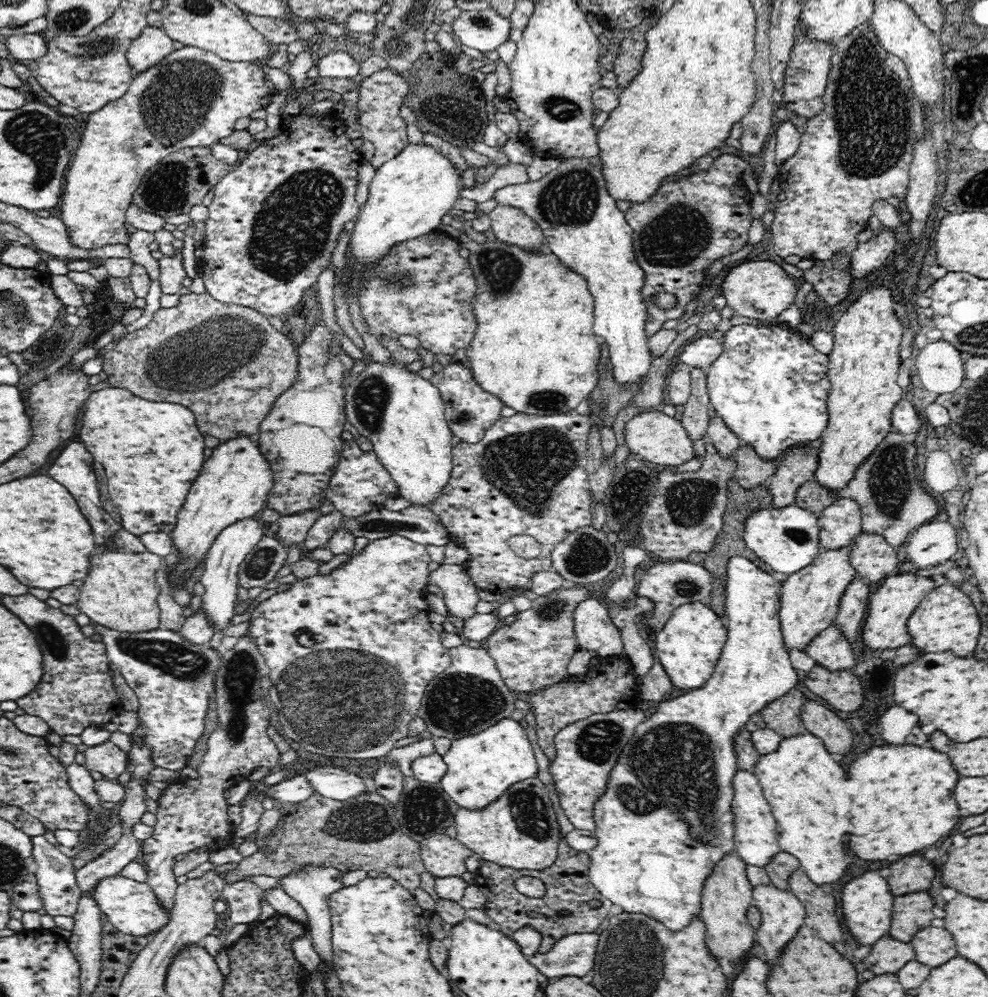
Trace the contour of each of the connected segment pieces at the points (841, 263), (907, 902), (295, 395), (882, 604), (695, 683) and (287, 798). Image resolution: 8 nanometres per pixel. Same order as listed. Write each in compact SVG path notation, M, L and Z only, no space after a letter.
M838 253L832 258L814 261L812 268L803 270L806 284L813 286L828 310L846 298L855 279L848 271L850 258L850 253Z
M908 894L894 898L890 936L902 942L910 942L918 930L930 926L934 918L932 906L934 902L930 894Z
M316 325L299 346L298 374L295 384L284 392L271 408L270 413L260 426L260 434L274 432L282 428L282 418L296 424L308 424L322 428L324 433L333 438L340 437L347 422L345 416L345 388L342 382L349 370L356 368L356 360L346 352L339 350L339 339L327 327Z
M900 573L886 577L884 583L869 596L868 616L863 622L861 640L872 650L894 650L910 642L910 634L906 630L906 620L920 604L920 600L936 588L934 580L922 578L916 574Z
M708 601L691 602L676 607L672 611L668 622L657 630L653 637L656 638L655 658L659 660L661 666L666 670L668 677L672 679L672 684L676 688L691 691L703 687L715 672L724 643L727 641L727 627L725 619L716 615L716 612L708 605Z
M305 775L289 776L277 784L265 786L257 792L260 797L266 796L288 805L306 800L311 794L316 793Z

